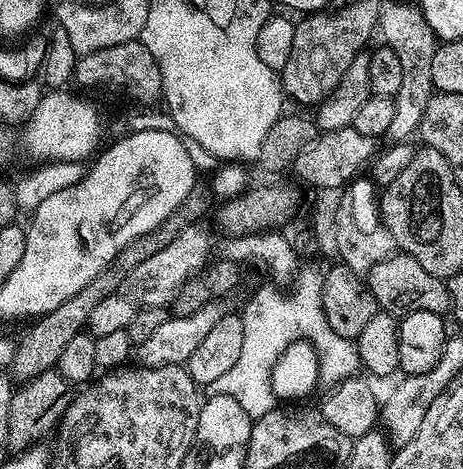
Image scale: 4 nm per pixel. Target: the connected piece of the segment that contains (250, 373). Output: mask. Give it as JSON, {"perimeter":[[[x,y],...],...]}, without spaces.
{"perimeter":[[[298,281],[290,298],[279,294],[281,292],[274,285],[266,285],[259,287],[245,310],[240,311],[243,320],[243,353],[239,355],[239,361],[207,387],[209,394],[231,396],[231,400],[236,400],[239,408],[243,408],[243,412],[247,412],[247,416],[254,420],[274,409],[275,397],[270,380],[272,368],[280,354],[288,344],[308,335],[308,330],[313,334],[323,330],[325,320],[325,313],[321,310],[320,285],[313,283],[312,286],[309,282]]]}

